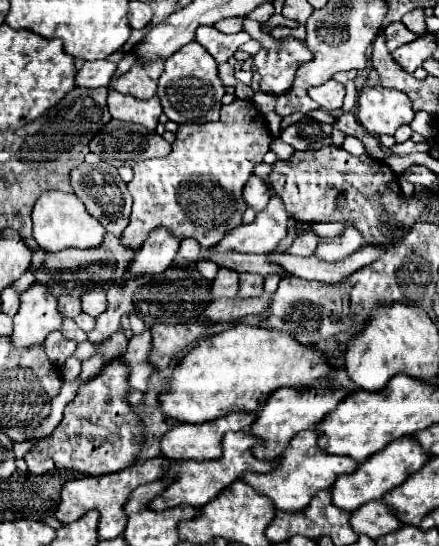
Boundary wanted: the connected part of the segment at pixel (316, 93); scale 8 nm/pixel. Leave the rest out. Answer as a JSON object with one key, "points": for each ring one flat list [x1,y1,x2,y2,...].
{"points":[[327,81,323,85,317,85,309,91,309,97,321,105,327,113,337,113,343,107,345,97,345,85,337,81]]}

